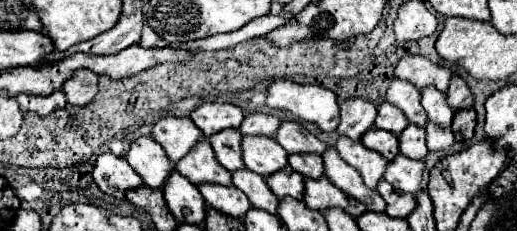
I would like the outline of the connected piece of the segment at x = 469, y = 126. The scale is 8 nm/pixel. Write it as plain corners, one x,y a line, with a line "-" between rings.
459,110
453,116
451,130
455,134
455,140
471,140
475,130
475,110

